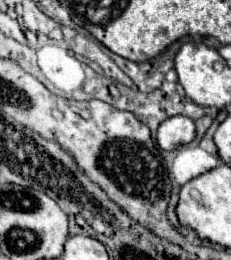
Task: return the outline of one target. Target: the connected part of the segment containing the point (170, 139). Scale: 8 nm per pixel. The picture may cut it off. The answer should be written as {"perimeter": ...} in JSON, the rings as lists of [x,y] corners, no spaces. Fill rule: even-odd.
{"perimeter":[[[185,115],[165,119],[157,129],[157,145],[165,151],[173,151],[181,145],[191,143],[195,137],[195,123]]]}

